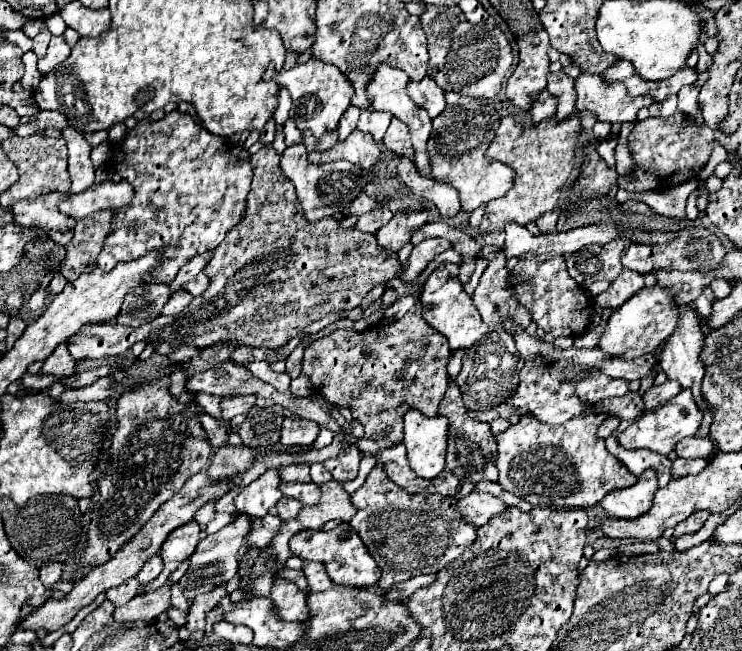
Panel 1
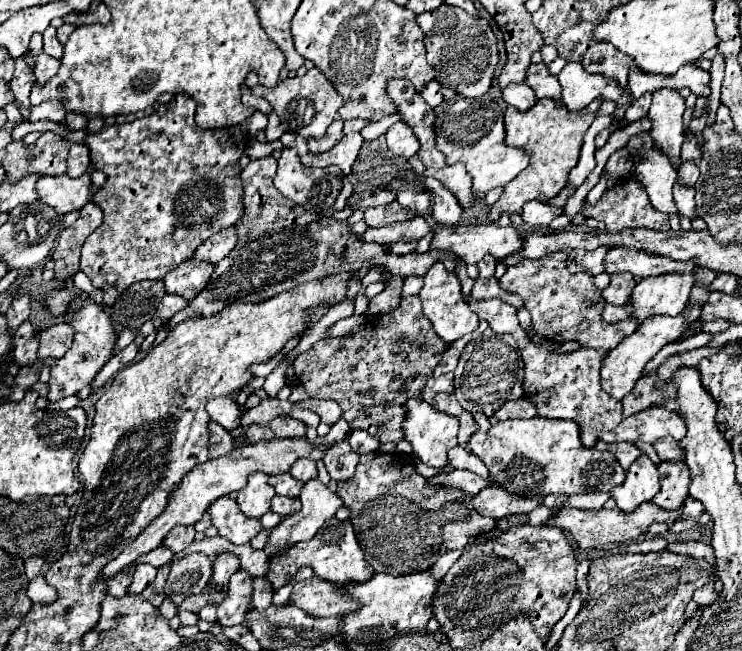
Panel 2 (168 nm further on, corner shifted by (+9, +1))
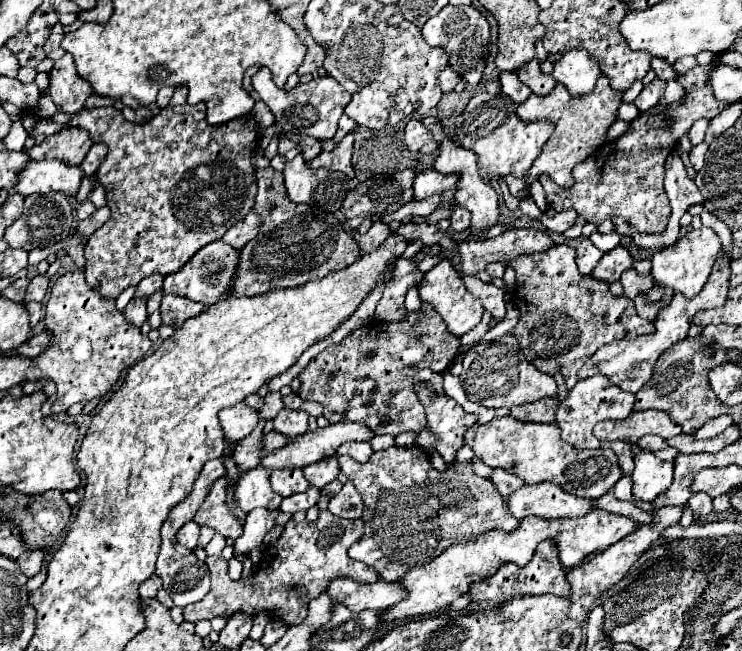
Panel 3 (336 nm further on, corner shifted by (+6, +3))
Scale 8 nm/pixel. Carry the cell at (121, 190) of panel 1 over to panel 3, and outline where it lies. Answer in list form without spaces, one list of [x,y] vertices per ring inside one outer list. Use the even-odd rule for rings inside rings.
[[[29,161],[27,169],[19,173],[19,189],[21,195],[33,193],[51,193],[61,191],[67,197],[75,197],[83,181],[83,173],[79,167],[63,165],[61,161]]]

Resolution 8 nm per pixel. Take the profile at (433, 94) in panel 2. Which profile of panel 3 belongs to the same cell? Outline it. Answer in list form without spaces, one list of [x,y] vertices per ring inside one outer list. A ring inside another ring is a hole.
[[[441,71],[437,79],[439,79],[441,93],[449,93],[449,91],[453,91],[453,87],[459,83],[459,77],[455,77],[453,71]]]

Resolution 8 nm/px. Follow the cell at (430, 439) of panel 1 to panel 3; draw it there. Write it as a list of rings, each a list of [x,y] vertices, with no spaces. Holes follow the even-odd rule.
[[[431,387],[421,389],[419,401],[423,401],[425,413],[427,413],[427,429],[437,435],[435,451],[447,461],[455,461],[457,449],[463,447],[463,435],[469,427],[475,425],[477,417],[471,413],[465,413],[459,403],[455,403],[451,397],[435,395]]]

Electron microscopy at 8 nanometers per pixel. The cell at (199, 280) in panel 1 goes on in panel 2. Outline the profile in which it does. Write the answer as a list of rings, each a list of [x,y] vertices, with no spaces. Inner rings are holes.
[[[194,259],[184,261],[180,263],[180,267],[172,269],[164,277],[166,293],[180,295],[186,301],[192,301],[208,285],[212,271],[214,271],[214,263],[202,263]]]

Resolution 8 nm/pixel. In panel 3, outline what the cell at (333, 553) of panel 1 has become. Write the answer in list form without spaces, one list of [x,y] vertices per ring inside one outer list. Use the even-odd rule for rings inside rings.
[[[323,511],[317,521],[289,521],[273,547],[267,549],[263,561],[257,565],[251,587],[245,587],[243,581],[233,581],[227,575],[227,561],[223,557],[207,557],[207,567],[211,573],[211,591],[203,597],[203,601],[191,603],[183,607],[185,621],[201,621],[213,617],[229,617],[235,611],[245,611],[249,615],[257,615],[259,611],[271,613],[271,617],[279,617],[289,625],[297,625],[307,615],[307,601],[319,597],[327,587],[327,581],[335,577],[349,577],[363,585],[373,585],[379,581],[379,573],[361,563],[353,561],[347,555],[347,549],[363,537],[363,521],[361,519],[341,519],[331,511]],[[297,585],[307,589],[307,601],[301,603],[297,593],[293,591]]]

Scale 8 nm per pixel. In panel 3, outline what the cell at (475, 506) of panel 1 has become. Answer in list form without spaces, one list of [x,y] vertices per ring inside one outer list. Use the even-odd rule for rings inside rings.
[[[539,483],[539,485],[523,485],[515,493],[505,497],[507,509],[513,517],[525,519],[529,515],[537,517],[579,517],[589,513],[591,499],[575,497],[559,485]]]

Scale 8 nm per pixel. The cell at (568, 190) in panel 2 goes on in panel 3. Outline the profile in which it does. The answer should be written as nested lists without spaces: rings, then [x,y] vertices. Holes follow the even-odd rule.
[[[697,65],[685,75],[679,75],[679,83],[685,87],[683,105],[671,105],[669,109],[653,107],[647,113],[641,113],[635,121],[631,121],[625,135],[605,143],[597,157],[591,157],[573,169],[573,187],[559,189],[559,185],[555,185],[549,177],[539,177],[549,207],[555,211],[575,209],[585,221],[595,225],[605,219],[623,217],[639,233],[663,233],[671,215],[669,199],[663,191],[665,159],[673,153],[677,139],[689,133],[697,119],[713,119],[725,109],[725,105],[715,101],[711,87],[707,85],[705,67]]]

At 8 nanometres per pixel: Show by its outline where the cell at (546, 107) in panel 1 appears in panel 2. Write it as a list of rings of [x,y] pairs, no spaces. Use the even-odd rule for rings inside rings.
[[[512,83],[512,85],[504,87],[502,97],[508,105],[516,107],[518,111],[528,111],[536,103],[534,91],[526,83]]]

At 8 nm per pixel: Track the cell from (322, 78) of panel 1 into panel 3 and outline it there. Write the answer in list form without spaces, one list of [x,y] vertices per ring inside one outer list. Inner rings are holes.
[[[261,67],[253,77],[253,89],[259,93],[259,97],[267,103],[271,113],[275,115],[275,123],[281,125],[285,133],[295,133],[295,135],[311,135],[321,141],[331,139],[337,131],[337,121],[343,115],[345,105],[349,103],[349,93],[339,87],[337,81],[333,81],[329,75],[323,77],[313,77],[309,83],[299,83],[295,89],[279,89],[271,81],[269,69]]]

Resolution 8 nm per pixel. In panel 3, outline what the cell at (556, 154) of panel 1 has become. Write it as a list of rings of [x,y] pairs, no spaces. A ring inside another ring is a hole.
[[[601,75],[601,79],[597,81],[593,93],[589,93],[587,97],[571,97],[567,93],[567,89],[563,85],[555,85],[555,89],[547,95],[547,97],[539,97],[539,95],[531,95],[525,103],[521,103],[517,107],[517,117],[525,123],[535,123],[541,119],[547,119],[555,125],[551,137],[547,139],[547,143],[543,145],[541,155],[535,159],[533,167],[529,169],[527,177],[523,177],[523,191],[525,197],[529,197],[529,187],[533,181],[537,181],[543,173],[549,175],[559,187],[569,189],[573,185],[573,177],[571,177],[571,169],[585,161],[597,147],[601,147],[605,143],[605,133],[609,129],[609,125],[615,121],[615,113],[617,107],[621,105],[621,91],[611,91],[607,77]]]

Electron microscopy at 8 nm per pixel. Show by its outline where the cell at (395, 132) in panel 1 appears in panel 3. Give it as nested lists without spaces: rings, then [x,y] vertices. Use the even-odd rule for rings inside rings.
[[[411,119],[405,127],[405,147],[411,153],[423,153],[423,155],[433,153],[437,149],[429,129],[421,121],[415,121],[415,119]]]

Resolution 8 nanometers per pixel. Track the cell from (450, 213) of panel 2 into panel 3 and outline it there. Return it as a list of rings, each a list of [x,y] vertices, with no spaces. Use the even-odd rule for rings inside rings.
[[[455,205],[451,211],[451,229],[455,231],[463,231],[469,229],[469,221],[471,221],[471,213],[467,213],[467,209],[463,209],[461,205]]]

